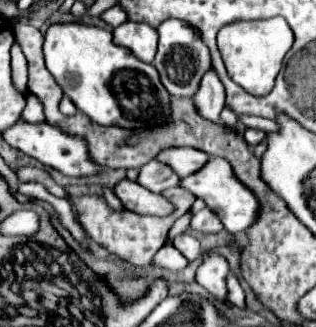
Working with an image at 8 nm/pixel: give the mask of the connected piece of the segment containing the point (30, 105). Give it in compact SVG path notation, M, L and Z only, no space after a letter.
M32 93L26 95L26 107L24 107L20 119L24 119L24 121L32 121L32 123L34 123L34 121L44 121L42 103L40 103Z

